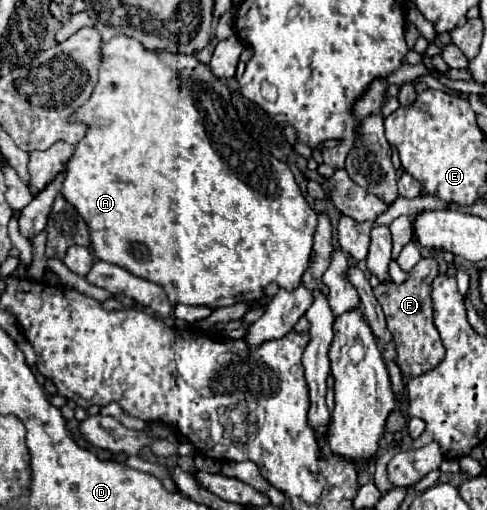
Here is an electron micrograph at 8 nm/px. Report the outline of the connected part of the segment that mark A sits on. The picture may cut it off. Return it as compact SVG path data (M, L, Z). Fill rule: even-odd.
M117 35L109 43L101 45L99 81L89 101L81 105L73 117L87 127L87 133L75 145L75 151L65 165L65 181L61 185L61 195L79 211L79 215L89 225L91 247L97 259L119 265L147 281L159 283L167 291L171 303L207 305L213 309L247 299L251 303L257 303L257 299L263 295L263 287L269 283L277 283L283 289L295 289L301 283L301 275L305 273L313 251L317 213L307 205L291 169L275 157L261 157L259 145L245 141L247 133L243 131L243 125L231 103L231 91L219 77L215 77L209 65L201 63L195 55L149 51L137 39Z

